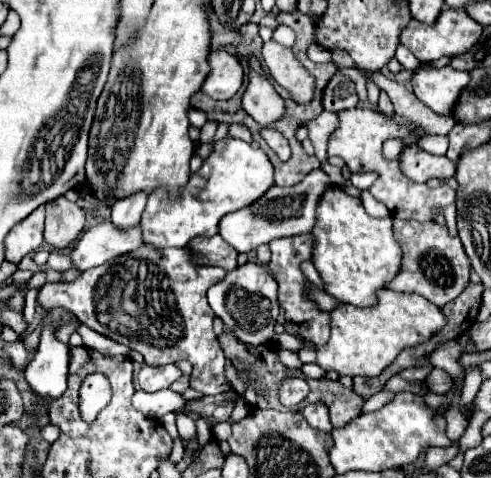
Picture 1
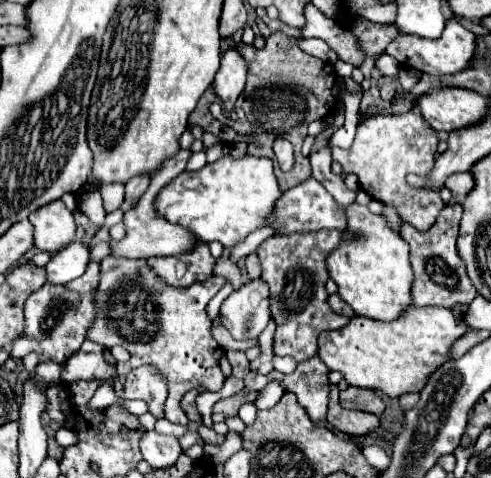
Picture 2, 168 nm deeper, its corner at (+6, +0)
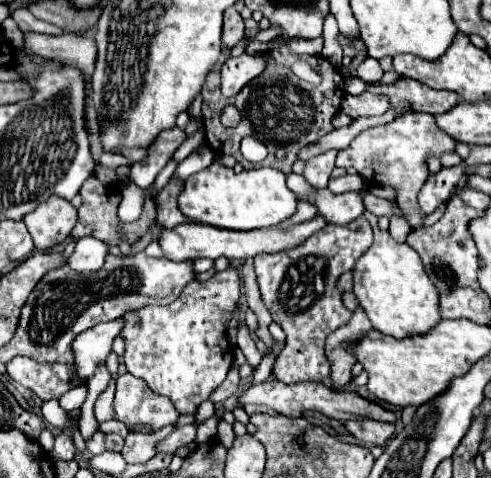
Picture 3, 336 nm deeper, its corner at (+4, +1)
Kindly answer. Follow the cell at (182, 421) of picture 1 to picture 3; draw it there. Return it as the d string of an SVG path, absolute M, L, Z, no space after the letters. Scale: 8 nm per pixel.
M228 267L222 273L212 275L208 281L190 281L186 289L166 307L144 307L132 313L126 313L126 325L122 337L126 339L124 363L128 373L146 381L146 385L160 395L172 399L180 415L196 413L198 405L210 397L210 393L222 385L228 369L232 367L234 355L230 353L230 341L226 335L226 323L230 321L236 303L240 297L240 277L234 267Z

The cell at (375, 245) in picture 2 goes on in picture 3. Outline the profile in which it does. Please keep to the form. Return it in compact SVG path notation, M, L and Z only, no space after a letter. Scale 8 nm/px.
M364 211L364 217L374 229L374 243L354 267L354 293L362 309L374 329L390 337L406 339L428 333L434 325L438 325L438 321L442 321L442 317L438 313L438 289L426 275L422 259L412 247L406 243L396 243L388 231L380 231L376 215Z

